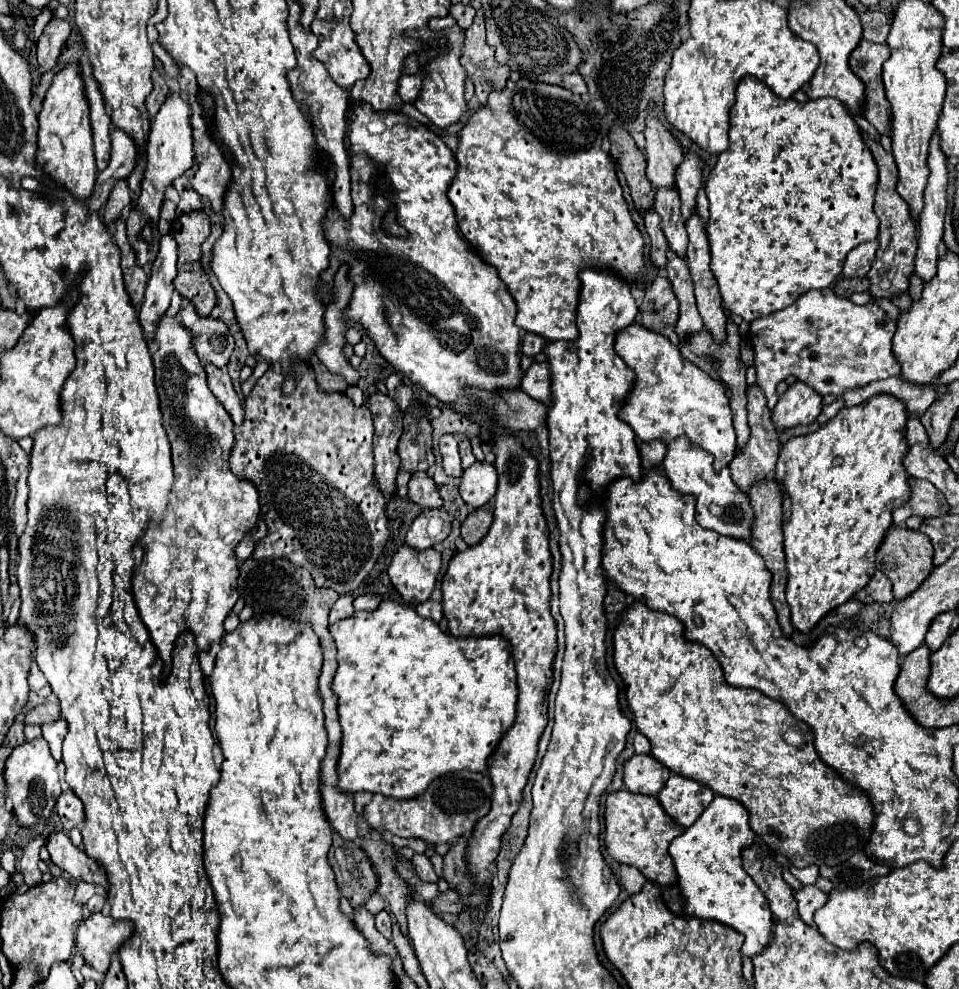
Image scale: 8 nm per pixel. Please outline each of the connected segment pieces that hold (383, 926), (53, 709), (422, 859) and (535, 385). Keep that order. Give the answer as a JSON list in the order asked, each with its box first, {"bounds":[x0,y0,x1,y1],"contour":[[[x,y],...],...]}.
[{"bounds":[376,912,392,938],"contour":[[[380,912],[376,914],[376,928],[378,932],[384,936],[384,938],[392,938],[392,920],[390,920],[390,914],[388,912]]]},{"bounds":[26,702,60,724],"contour":[[[46,702],[46,704],[40,704],[36,706],[28,716],[26,716],[26,724],[48,724],[48,722],[56,722],[60,718],[60,706],[58,704],[52,704],[52,702]]]},{"bounds":[412,854,438,882],"contour":[[[414,854],[412,856],[412,866],[416,870],[416,874],[424,880],[424,882],[438,882],[438,876],[432,868],[432,862],[426,854]]]},{"bounds":[520,362,552,406],"contour":[[[534,362],[524,378],[520,388],[534,400],[552,406],[552,376],[550,376],[550,364],[548,362]]]}]

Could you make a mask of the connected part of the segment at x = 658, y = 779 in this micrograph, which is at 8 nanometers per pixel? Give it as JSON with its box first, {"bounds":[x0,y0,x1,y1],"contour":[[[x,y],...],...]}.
{"bounds":[624,754,670,796],"contour":[[[636,754],[624,764],[624,784],[634,794],[658,796],[670,770],[650,754]]]}

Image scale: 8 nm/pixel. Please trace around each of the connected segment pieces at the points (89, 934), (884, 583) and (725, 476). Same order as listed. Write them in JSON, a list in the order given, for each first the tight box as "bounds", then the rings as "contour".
[{"bounds":[76,914,134,972],"contour":[[[92,914],[82,920],[76,932],[76,950],[82,952],[84,960],[98,972],[108,972],[110,956],[134,934],[130,920],[114,920],[112,916]]]},{"bounds":[854,570,894,604],"contour":[[[876,570],[874,576],[870,578],[870,582],[860,592],[856,592],[854,598],[864,602],[864,604],[892,602],[894,600],[894,596],[892,596],[892,582],[880,570]]]},{"bounds":[662,438,754,540],"contour":[[[678,438],[672,444],[668,444],[668,452],[662,466],[672,488],[678,494],[696,496],[696,522],[702,528],[720,532],[730,538],[750,540],[752,524],[754,524],[754,508],[750,496],[742,492],[730,478],[728,468],[716,472],[712,466],[712,456],[708,452],[702,452],[700,448],[692,448],[692,444],[686,438]]]}]

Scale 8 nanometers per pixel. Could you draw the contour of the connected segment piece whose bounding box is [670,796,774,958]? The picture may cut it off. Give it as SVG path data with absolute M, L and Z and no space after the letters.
M716 796L702 816L670 844L678 884L684 896L684 912L688 916L722 922L746 937L742 957L754 958L774 940L774 914L764 892L752 882L742 868L742 850L748 848L756 834L748 824L748 810L732 798Z

